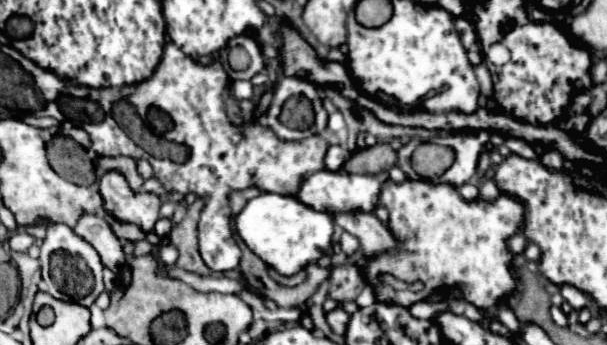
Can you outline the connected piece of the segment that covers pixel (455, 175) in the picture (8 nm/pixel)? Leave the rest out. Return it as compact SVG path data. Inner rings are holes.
M432 131L430 141L452 147L456 153L454 165L440 177L440 183L460 187L474 177L478 157L482 151L482 143L478 139L474 139L472 135L462 135L462 133L452 133L452 131Z

